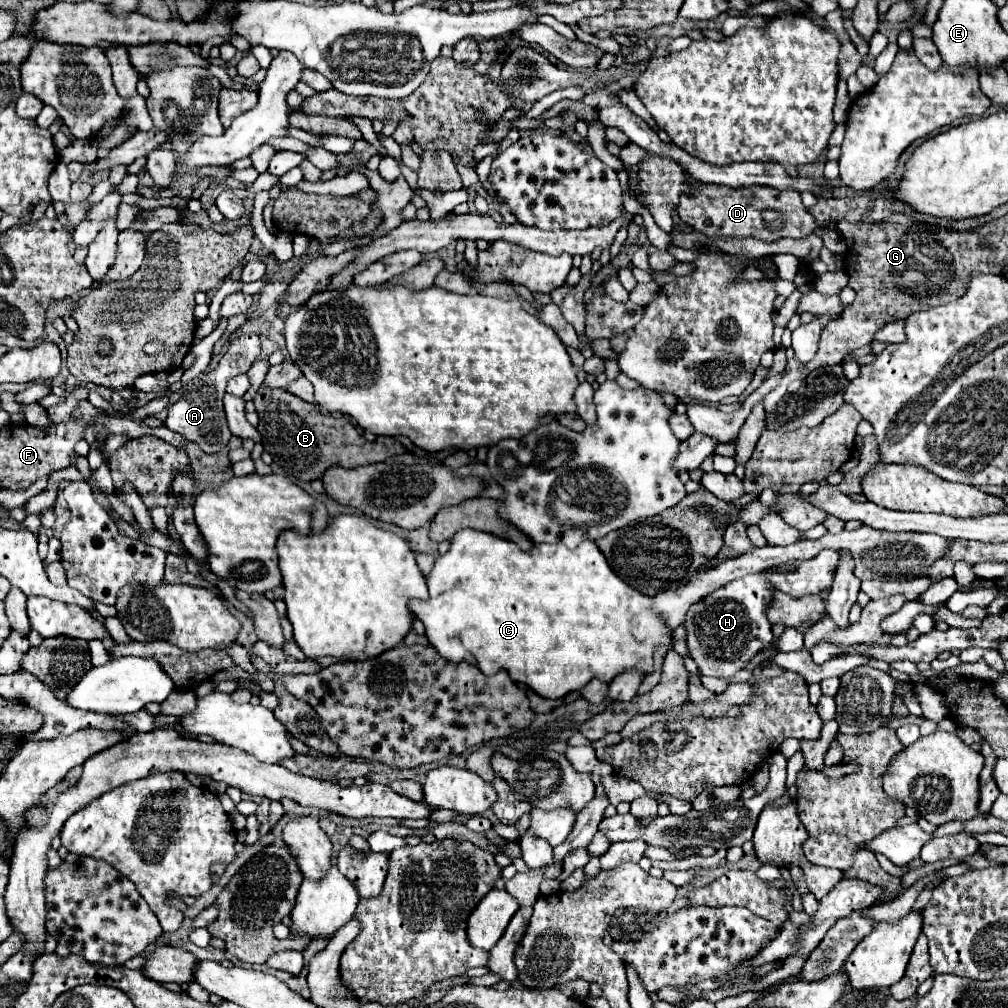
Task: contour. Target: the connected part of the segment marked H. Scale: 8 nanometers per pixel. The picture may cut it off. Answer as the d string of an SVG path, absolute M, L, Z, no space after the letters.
M758 572L718 588L688 610L684 622L688 630L688 650L704 676L732 678L738 670L746 668L758 652L774 644L772 628L766 618L772 594L774 588L766 580L766 572Z

